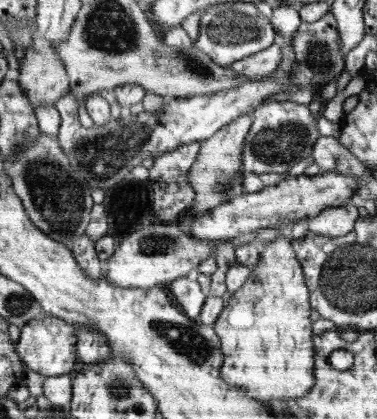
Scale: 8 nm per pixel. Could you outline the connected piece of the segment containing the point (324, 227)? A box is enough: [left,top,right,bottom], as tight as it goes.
[308,203,358,237]

